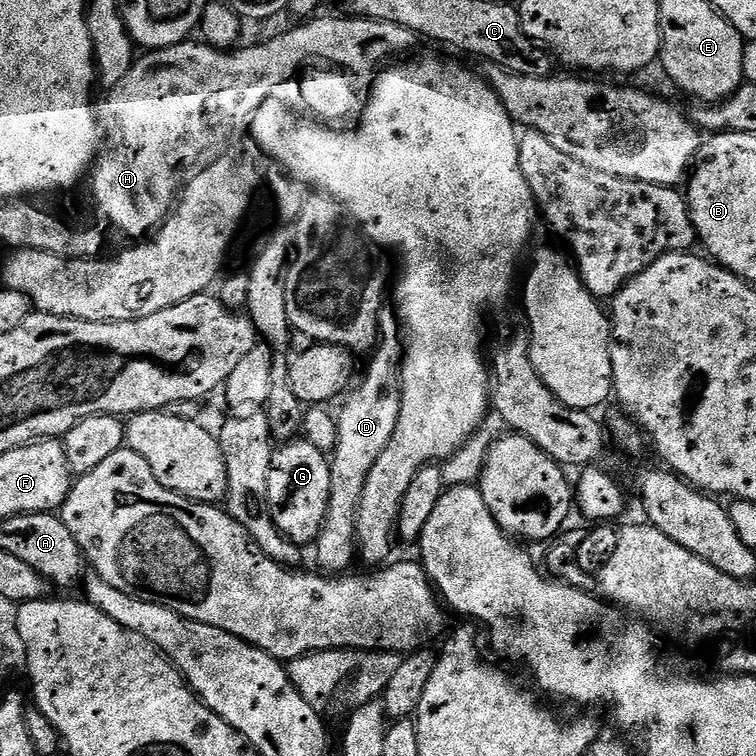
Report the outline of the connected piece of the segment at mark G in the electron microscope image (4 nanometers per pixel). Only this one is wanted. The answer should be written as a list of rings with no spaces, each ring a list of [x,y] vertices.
[[[303,438],[281,443],[273,451],[270,462],[270,479],[266,482],[270,497],[270,514],[276,523],[276,529],[288,537],[297,546],[311,545],[324,525],[328,499],[330,498],[330,460],[318,446],[310,446],[310,442]]]

